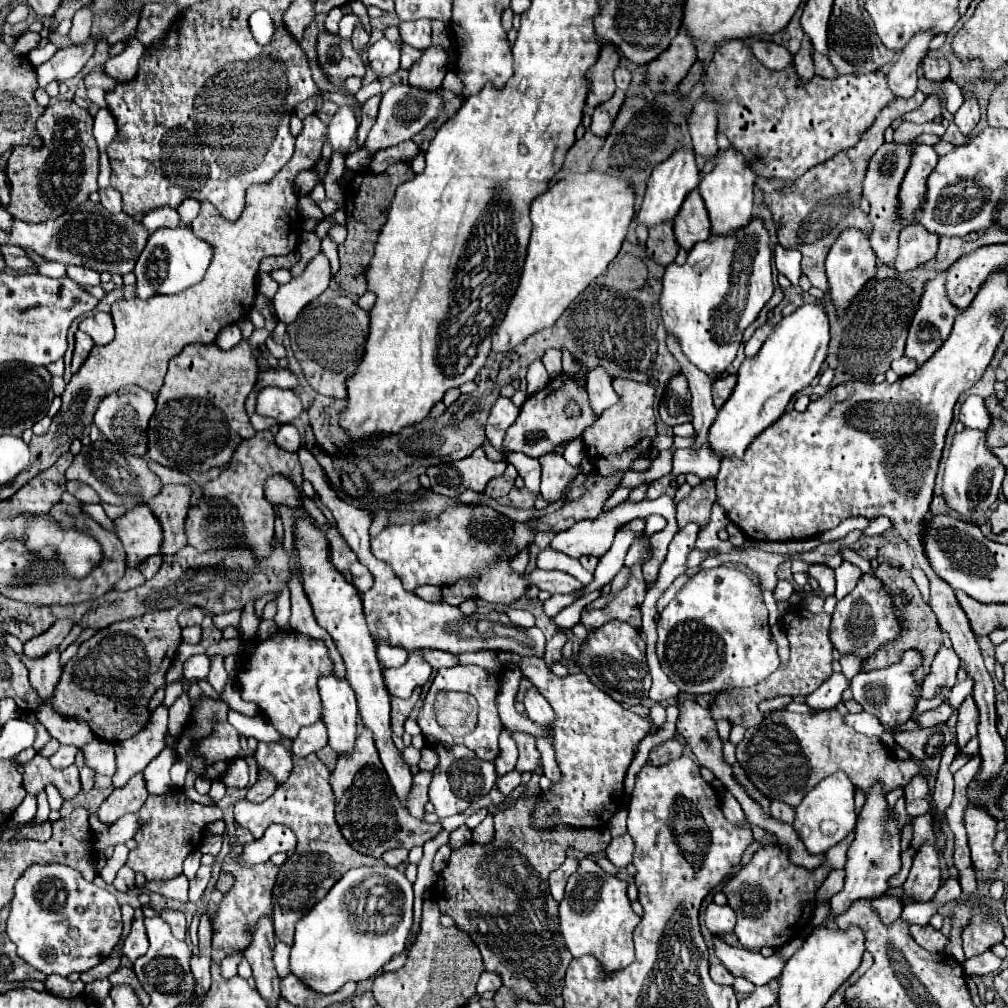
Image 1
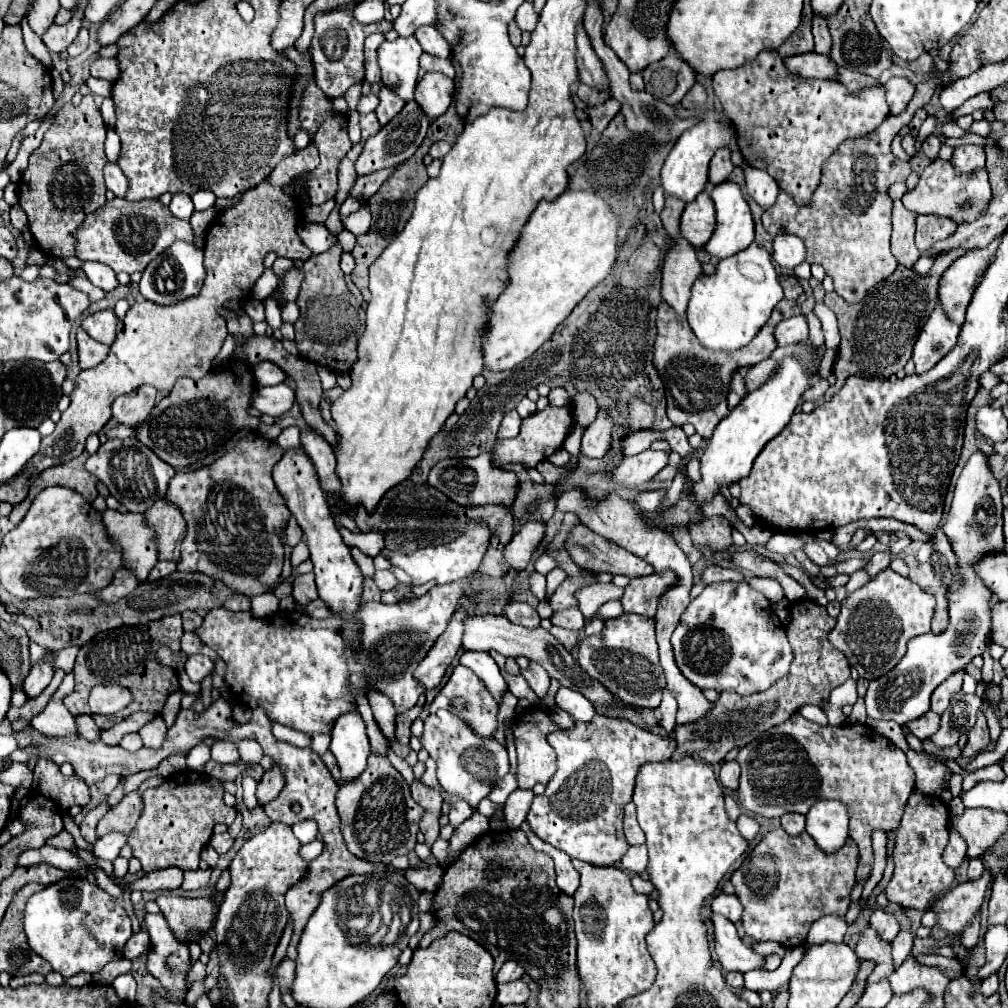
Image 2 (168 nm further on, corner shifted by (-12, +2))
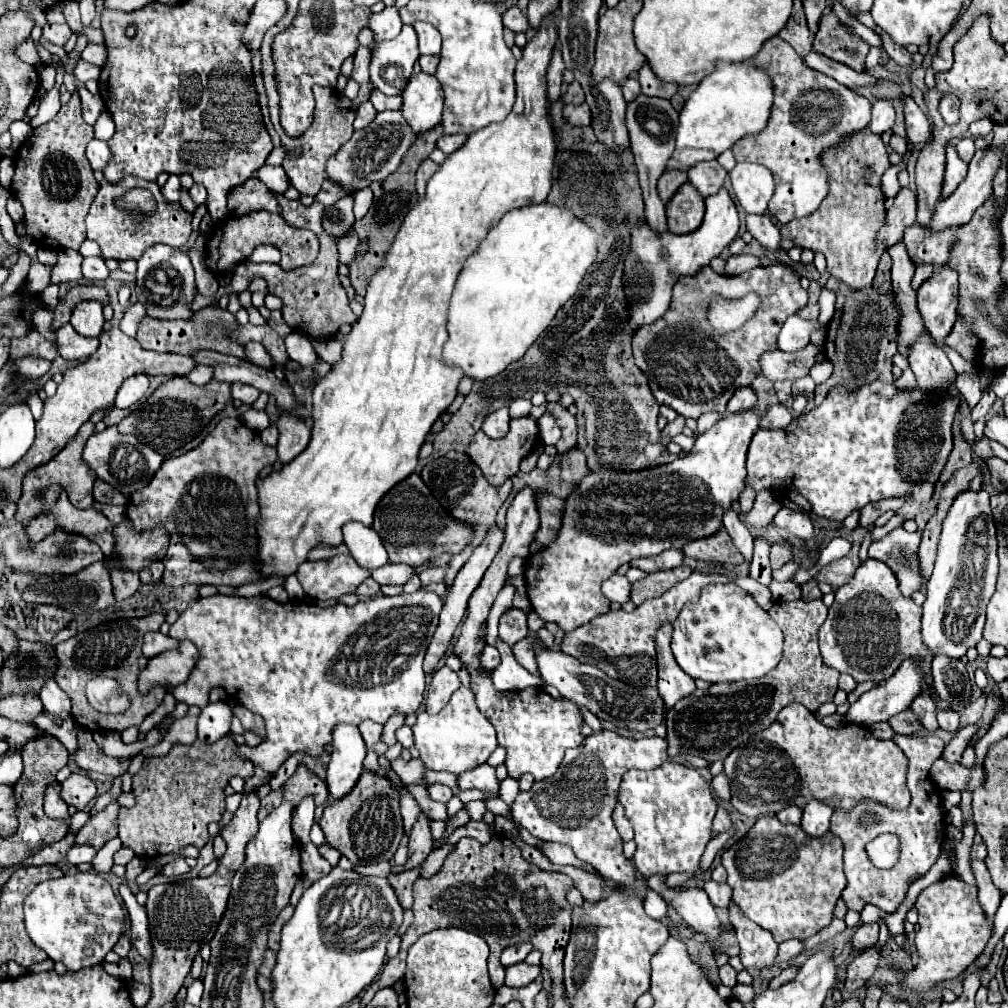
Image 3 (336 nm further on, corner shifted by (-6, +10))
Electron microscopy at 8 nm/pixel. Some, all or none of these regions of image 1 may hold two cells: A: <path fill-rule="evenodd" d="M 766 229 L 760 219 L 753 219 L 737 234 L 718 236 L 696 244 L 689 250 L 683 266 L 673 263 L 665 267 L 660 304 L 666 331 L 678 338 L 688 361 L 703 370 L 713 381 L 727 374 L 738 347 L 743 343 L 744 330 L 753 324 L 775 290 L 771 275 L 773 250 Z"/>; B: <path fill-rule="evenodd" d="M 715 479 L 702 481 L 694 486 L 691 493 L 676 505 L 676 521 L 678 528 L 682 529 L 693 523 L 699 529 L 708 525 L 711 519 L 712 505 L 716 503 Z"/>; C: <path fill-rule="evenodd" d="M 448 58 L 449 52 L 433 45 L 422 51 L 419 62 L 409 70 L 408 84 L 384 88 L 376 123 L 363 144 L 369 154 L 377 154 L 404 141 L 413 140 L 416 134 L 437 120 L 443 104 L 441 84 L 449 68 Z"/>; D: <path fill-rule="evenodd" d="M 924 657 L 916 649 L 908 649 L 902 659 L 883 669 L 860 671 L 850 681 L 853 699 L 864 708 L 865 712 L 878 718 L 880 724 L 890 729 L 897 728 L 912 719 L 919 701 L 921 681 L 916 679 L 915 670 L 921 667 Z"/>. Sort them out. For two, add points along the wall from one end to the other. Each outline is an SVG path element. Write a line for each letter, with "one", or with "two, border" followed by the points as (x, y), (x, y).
A: one
B: one
C: two, border (408, 83), (428, 91), (440, 91)
D: one

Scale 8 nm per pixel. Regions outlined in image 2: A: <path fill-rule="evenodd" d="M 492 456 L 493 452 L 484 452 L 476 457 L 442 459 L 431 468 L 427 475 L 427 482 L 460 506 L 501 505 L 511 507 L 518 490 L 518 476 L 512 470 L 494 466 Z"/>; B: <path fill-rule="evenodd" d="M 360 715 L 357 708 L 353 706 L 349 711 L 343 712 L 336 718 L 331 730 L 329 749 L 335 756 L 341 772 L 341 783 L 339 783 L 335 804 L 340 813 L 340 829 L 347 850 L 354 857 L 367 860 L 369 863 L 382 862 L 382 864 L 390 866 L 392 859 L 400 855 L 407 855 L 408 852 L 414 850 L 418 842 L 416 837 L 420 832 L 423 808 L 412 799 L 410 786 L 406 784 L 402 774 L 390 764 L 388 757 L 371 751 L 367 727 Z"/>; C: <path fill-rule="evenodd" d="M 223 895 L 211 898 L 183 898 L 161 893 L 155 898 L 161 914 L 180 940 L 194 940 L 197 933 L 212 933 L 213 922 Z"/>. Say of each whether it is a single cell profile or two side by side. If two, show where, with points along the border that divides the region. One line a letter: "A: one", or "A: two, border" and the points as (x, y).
A: one
B: two, border (371, 751), (367, 755), (364, 769), (354, 778), (341, 781)
C: one

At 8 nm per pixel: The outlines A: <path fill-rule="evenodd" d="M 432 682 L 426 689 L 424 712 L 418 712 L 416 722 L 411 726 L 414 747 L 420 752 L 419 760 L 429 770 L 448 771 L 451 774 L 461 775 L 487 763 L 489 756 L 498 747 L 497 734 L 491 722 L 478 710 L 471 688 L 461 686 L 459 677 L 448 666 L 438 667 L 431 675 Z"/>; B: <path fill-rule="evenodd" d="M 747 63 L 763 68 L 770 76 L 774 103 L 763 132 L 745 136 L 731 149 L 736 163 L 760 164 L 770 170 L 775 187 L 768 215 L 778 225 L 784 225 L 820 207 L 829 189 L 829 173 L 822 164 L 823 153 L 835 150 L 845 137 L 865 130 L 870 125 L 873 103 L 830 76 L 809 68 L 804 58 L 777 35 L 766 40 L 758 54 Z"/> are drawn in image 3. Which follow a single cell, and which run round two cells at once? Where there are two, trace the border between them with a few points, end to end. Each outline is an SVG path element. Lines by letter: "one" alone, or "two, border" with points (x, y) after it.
A: two, border (461, 686), (436, 713), (424, 711)
B: one

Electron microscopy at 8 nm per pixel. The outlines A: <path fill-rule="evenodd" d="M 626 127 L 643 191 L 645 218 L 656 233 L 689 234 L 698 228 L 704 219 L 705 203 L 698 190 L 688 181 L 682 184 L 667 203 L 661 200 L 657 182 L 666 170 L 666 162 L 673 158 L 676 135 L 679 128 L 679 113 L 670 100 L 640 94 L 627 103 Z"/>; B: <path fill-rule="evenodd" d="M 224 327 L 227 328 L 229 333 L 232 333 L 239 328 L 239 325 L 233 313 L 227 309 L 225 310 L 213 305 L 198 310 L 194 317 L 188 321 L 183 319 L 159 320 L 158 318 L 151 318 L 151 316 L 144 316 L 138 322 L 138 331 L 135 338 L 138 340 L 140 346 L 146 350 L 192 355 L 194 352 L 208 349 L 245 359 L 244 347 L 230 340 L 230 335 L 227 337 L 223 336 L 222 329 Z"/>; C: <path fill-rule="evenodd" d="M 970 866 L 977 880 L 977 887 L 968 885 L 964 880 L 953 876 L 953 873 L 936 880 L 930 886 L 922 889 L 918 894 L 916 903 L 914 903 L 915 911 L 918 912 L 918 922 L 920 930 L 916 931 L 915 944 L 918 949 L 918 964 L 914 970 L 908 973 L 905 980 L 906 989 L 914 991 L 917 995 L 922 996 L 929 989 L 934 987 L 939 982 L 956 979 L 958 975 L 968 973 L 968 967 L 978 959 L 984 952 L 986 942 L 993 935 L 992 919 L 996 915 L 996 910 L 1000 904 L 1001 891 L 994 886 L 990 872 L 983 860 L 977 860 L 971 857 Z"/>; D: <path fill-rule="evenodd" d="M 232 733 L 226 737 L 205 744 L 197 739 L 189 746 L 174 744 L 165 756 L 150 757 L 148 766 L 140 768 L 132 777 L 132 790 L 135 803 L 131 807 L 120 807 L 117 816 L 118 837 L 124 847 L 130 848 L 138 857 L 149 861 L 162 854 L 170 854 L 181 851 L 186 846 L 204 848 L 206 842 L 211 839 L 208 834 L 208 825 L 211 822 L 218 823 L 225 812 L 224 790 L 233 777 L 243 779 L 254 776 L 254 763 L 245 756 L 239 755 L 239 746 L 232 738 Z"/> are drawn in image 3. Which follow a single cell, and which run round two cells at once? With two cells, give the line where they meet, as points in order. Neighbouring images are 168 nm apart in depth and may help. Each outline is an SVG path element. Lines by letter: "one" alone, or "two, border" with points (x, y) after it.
A: two, border (665, 203), (665, 218), (668, 230)
B: one
C: two, border (977, 887), (977, 902), (985, 915), (991, 920)
D: one

